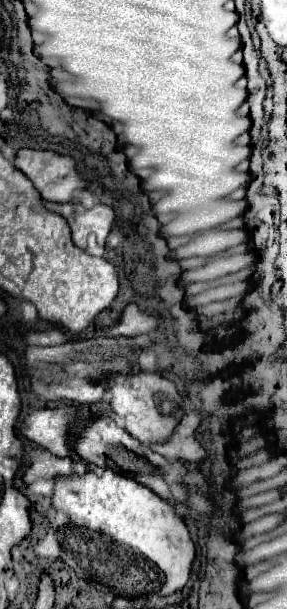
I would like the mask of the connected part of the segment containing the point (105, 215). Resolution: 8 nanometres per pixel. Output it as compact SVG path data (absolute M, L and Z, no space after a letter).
M47 202L45 206L47 206L47 210L61 214L69 222L71 232L73 232L73 242L81 250L87 248L89 234L95 234L97 244L105 246L105 240L115 224L115 210L109 206L103 206L103 204L93 206L89 210L77 202L65 202L65 204Z

